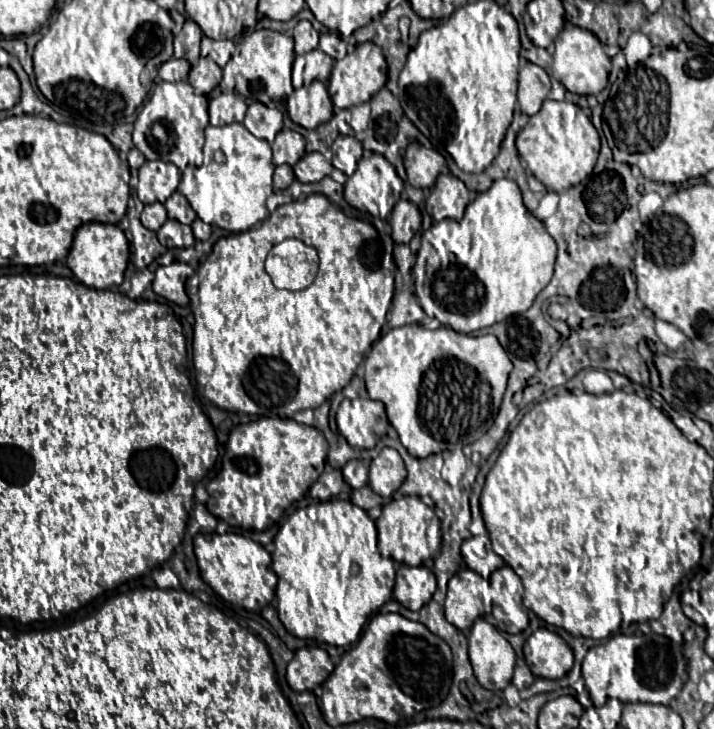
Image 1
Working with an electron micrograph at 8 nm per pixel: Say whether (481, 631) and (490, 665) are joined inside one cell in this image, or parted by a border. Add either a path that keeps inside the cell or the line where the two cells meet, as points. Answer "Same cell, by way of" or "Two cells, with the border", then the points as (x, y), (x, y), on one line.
Same cell, by way of (487, 647)

